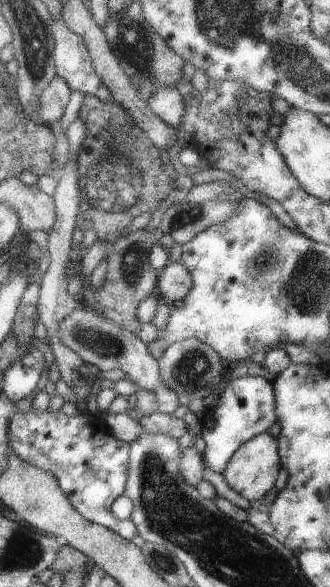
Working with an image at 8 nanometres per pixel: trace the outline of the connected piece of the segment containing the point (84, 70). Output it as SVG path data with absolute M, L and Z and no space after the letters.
M52 16L51 19L56 75L68 82L71 91L90 94L104 102L112 100L109 89L94 71L83 39L69 30L62 18L55 20Z

